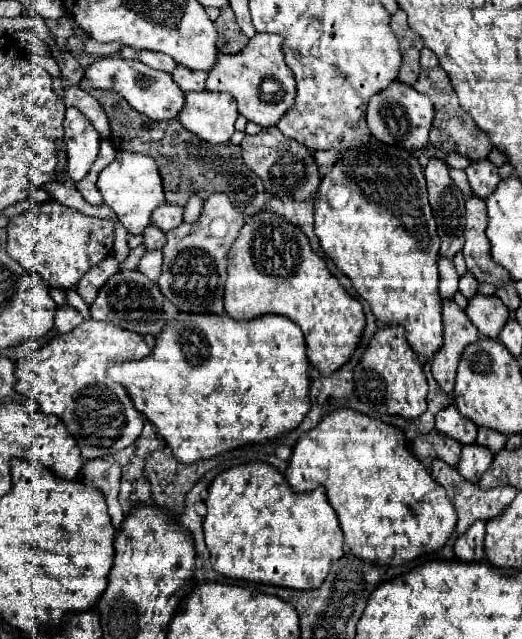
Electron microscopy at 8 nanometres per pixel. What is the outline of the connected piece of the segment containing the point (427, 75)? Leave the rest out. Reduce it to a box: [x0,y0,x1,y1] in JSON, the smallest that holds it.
[413,66,493,160]

